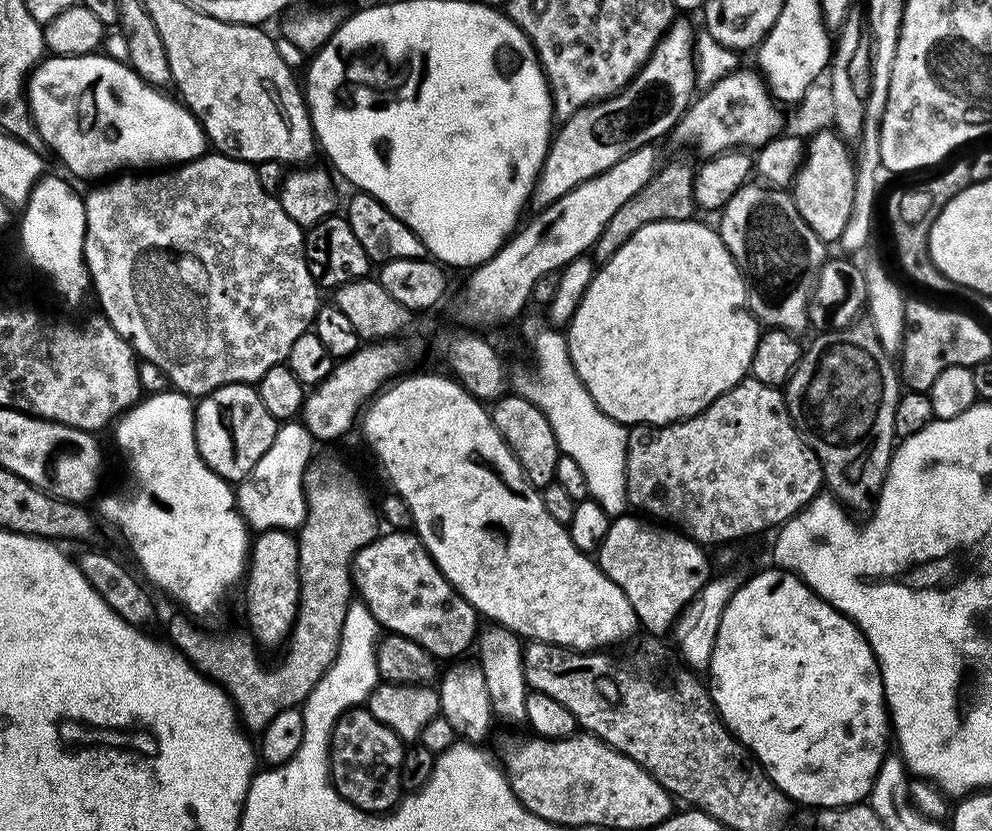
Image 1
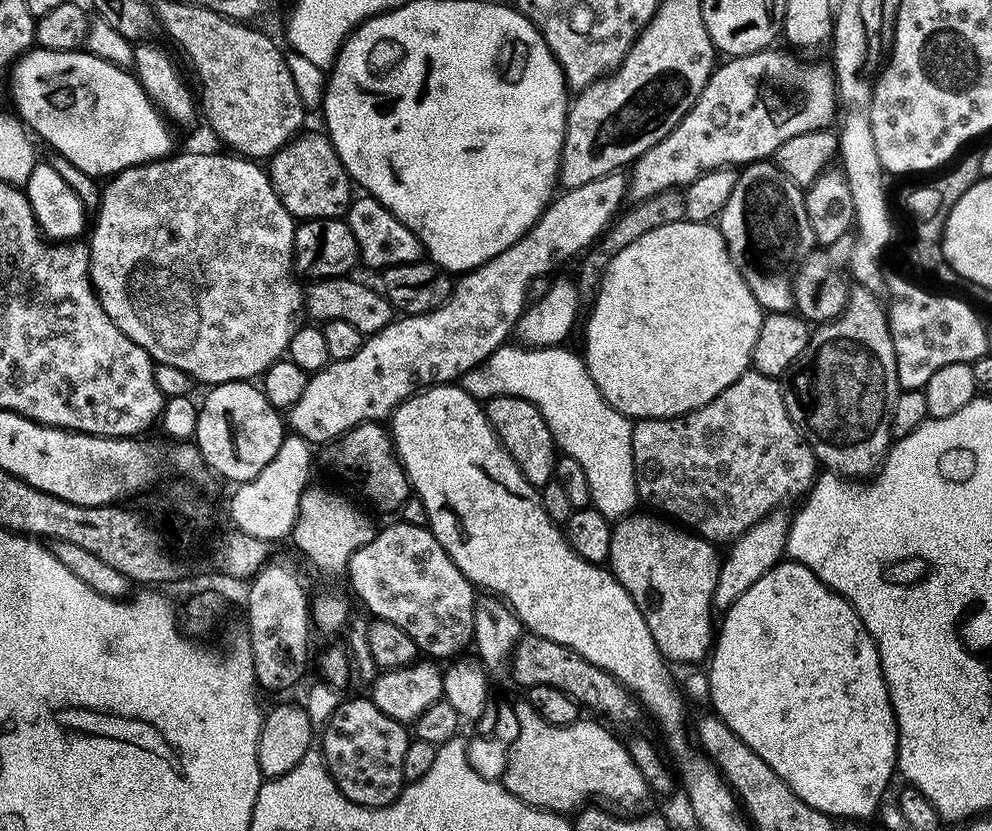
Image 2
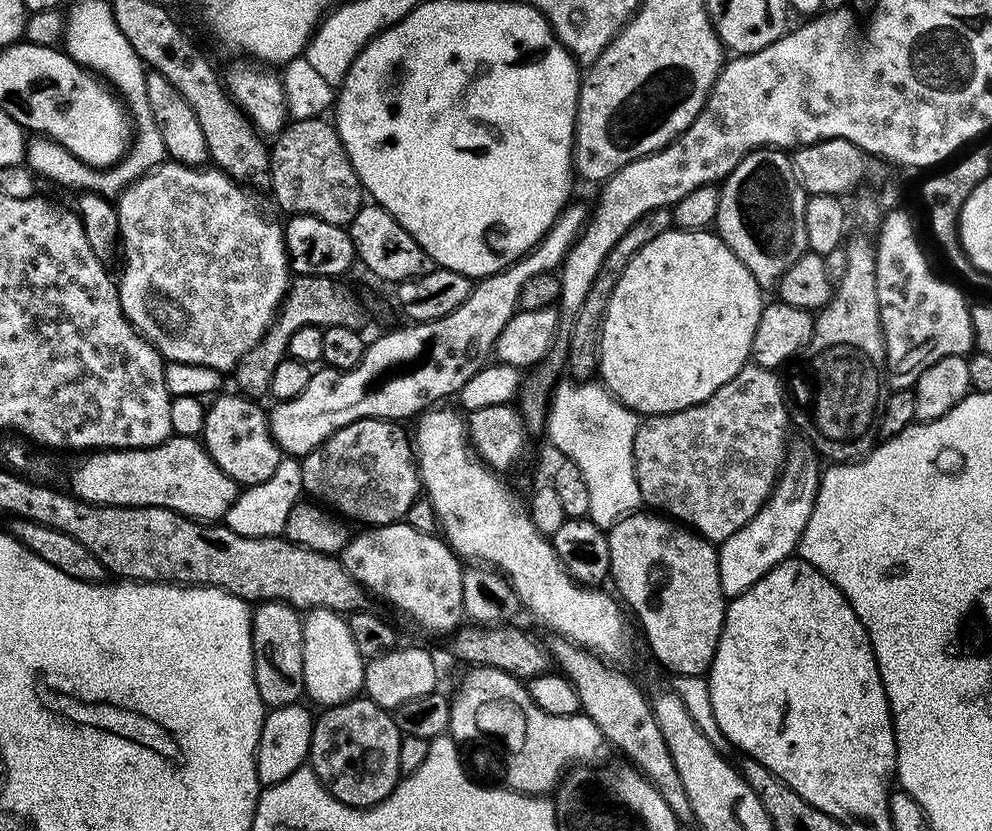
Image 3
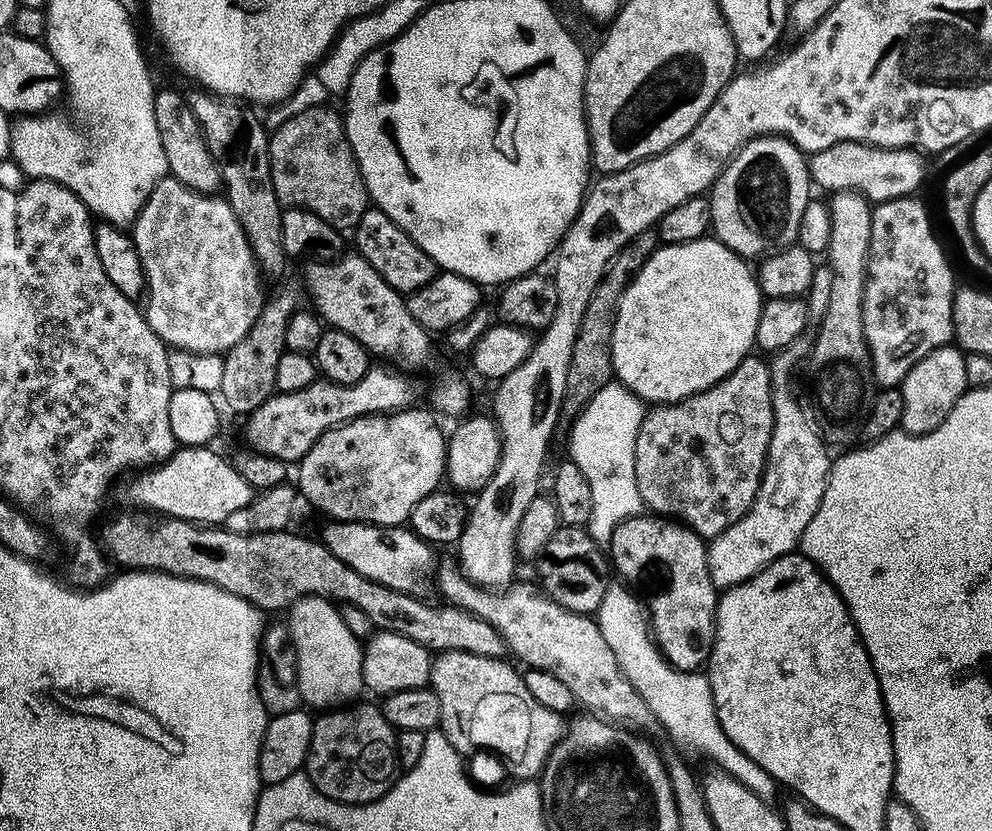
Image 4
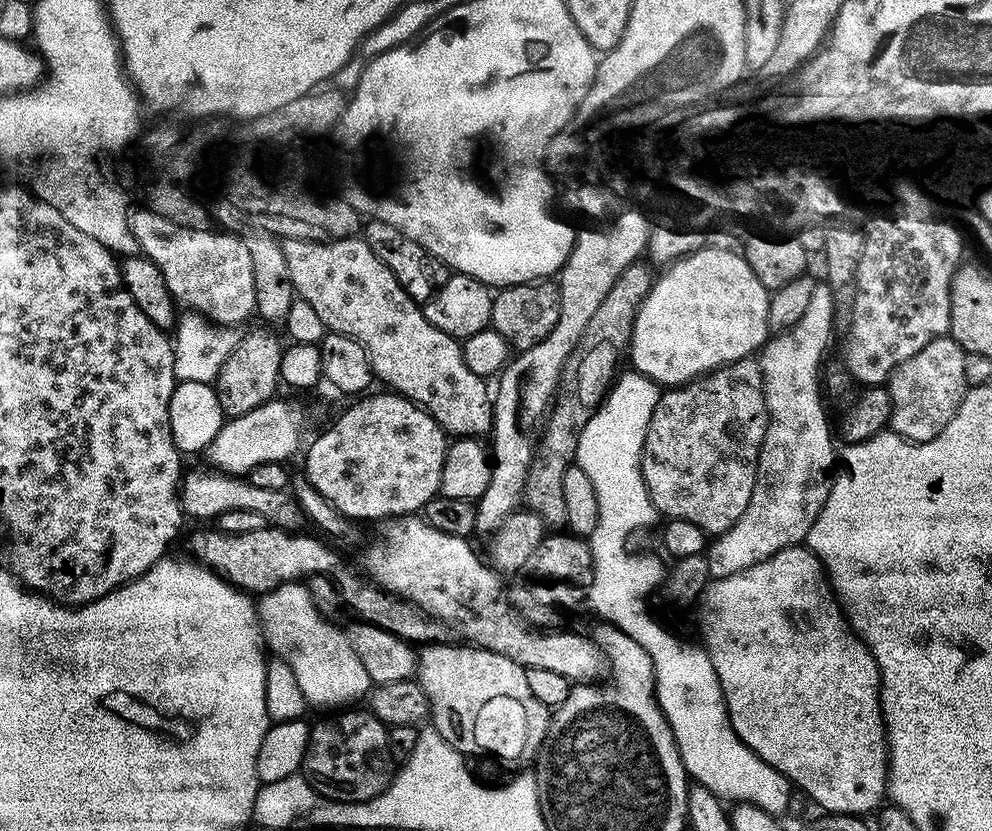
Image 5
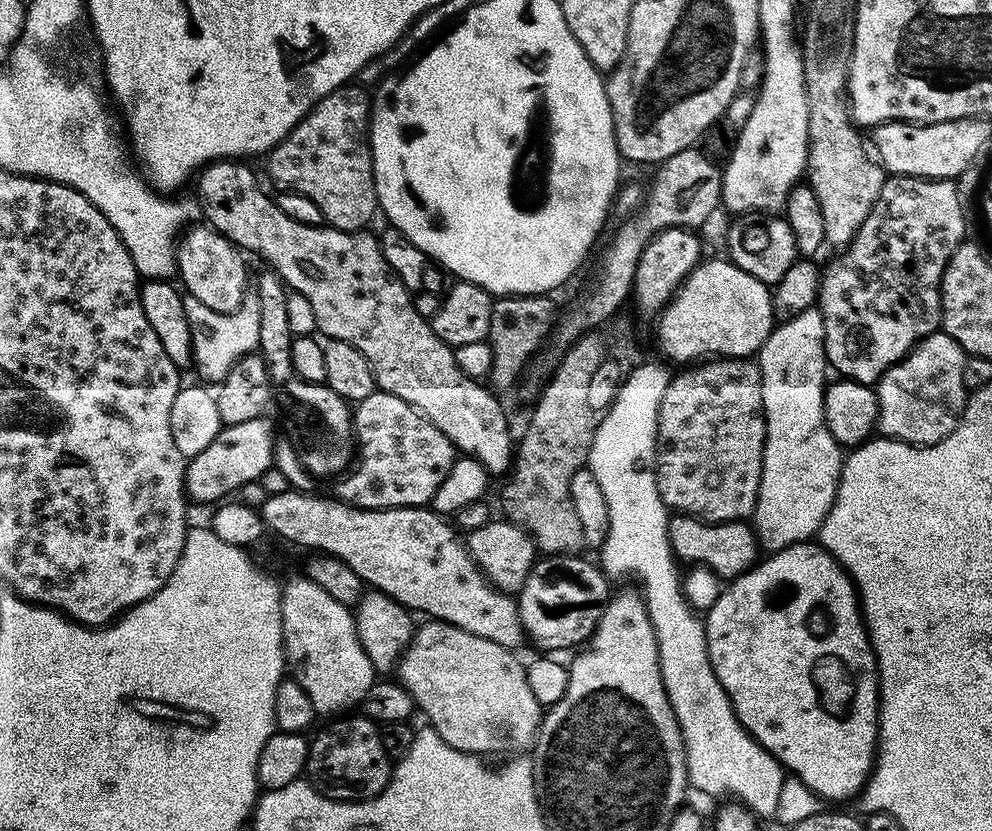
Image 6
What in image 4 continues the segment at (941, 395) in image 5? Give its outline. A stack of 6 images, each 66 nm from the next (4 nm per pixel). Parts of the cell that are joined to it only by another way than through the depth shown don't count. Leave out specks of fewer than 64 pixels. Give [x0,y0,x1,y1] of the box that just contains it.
[899,347,969,436]

